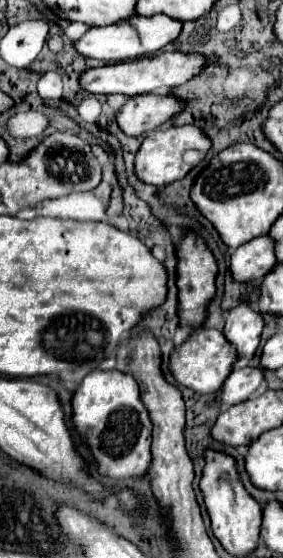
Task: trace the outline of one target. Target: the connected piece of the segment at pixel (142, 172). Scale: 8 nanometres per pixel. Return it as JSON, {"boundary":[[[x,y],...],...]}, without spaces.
{"boundary":[[[168,125],[162,129],[156,129],[150,137],[144,139],[136,153],[136,175],[144,183],[152,183],[156,187],[168,185],[176,179],[182,179],[192,167],[196,167],[206,153],[210,151],[212,141],[210,137],[196,125]]]}

